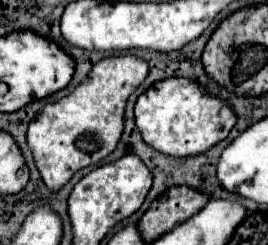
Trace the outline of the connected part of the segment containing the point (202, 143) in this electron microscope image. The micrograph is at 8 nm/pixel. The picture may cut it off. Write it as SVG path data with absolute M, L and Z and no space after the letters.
M170 77L166 81L158 81L152 89L138 97L134 105L134 121L142 141L154 151L166 157L186 159L202 155L226 139L236 117L224 101L208 95L198 83L182 77Z

